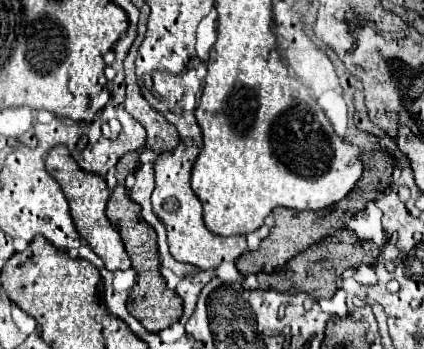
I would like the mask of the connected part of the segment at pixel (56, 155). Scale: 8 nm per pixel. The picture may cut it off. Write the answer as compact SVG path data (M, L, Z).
M57 145L57 147L53 147L49 151L49 155L45 159L45 169L61 185L61 191L67 197L69 211L71 211L71 217L73 217L77 233L89 243L89 247L95 251L95 255L99 255L103 259L105 269L109 269L109 271L129 269L131 261L129 261L129 255L127 255L127 251L123 247L123 241L121 241L117 229L109 223L109 219L105 215L105 205L107 205L107 199L109 199L109 193L111 193L107 183L105 183L105 179L101 175L83 171L73 161L73 157L69 155L69 151L63 145Z

